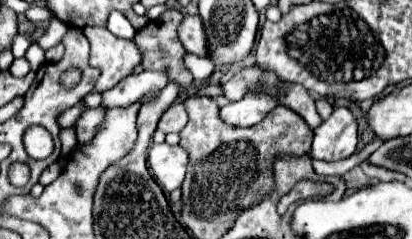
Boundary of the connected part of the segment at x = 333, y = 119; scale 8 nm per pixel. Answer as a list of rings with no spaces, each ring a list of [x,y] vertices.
[[[337,107],[327,121],[315,131],[311,157],[323,161],[339,161],[349,157],[357,149],[359,127],[349,107]]]

